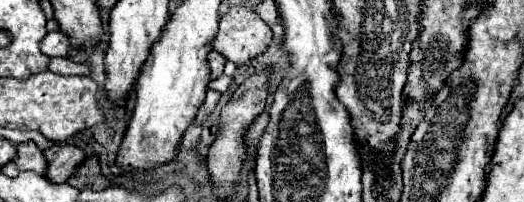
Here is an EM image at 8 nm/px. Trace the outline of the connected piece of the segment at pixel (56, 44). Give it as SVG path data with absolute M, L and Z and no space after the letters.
M63 31L47 33L41 43L41 51L49 57L65 57L69 49L71 49L71 39Z

